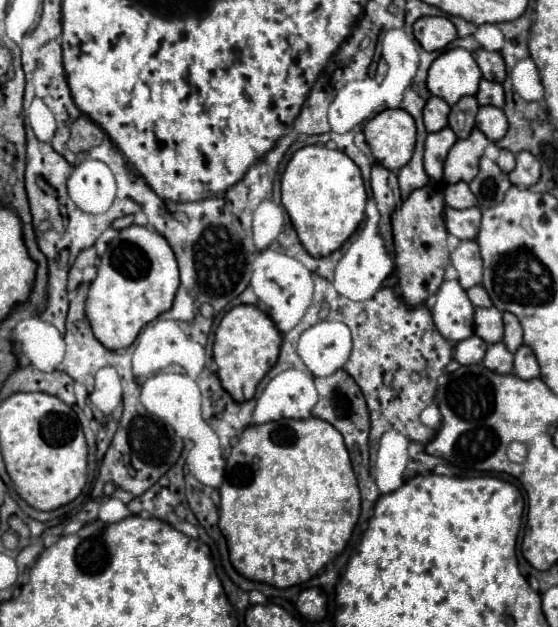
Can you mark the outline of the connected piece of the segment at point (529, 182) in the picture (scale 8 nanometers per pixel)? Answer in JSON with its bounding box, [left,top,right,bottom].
[510,151,540,187]

